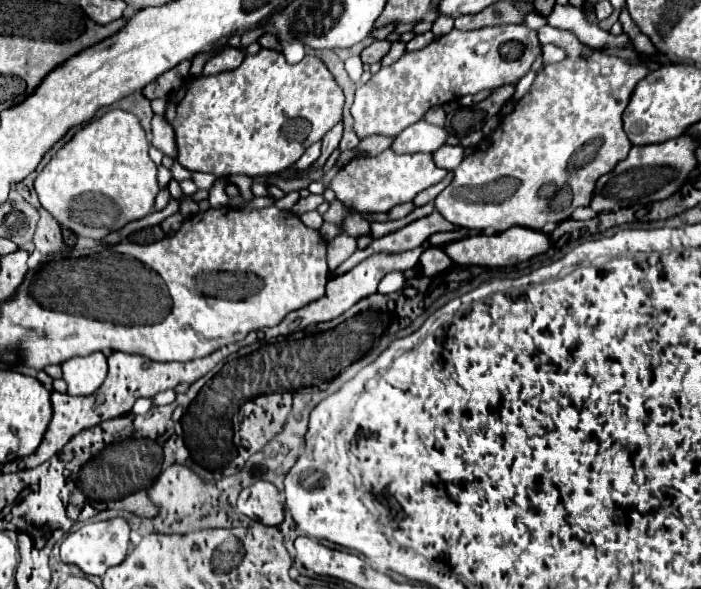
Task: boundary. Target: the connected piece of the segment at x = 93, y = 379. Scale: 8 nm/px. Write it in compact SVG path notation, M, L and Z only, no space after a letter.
M92 353L88 357L70 359L62 363L62 379L68 385L68 395L90 395L106 379L106 357Z

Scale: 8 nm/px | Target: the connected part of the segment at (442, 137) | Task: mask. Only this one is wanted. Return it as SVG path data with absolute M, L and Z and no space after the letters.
M424 119L406 127L392 143L396 153L434 153L438 147L446 143L446 129L426 123Z

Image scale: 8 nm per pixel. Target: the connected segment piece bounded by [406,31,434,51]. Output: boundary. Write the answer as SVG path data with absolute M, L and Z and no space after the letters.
M430 31L428 33L422 33L422 35L416 35L412 41L406 43L406 51L418 51L418 49L426 47L428 43L432 43L432 39L434 39L434 35Z

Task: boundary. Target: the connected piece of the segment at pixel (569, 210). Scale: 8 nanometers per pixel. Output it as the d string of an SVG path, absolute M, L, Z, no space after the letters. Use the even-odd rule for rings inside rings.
M550 25L540 27L538 37L540 41L550 41L562 47L566 51L566 59L556 65L548 65L540 75L536 75L528 93L514 101L514 111L506 115L500 127L456 167L452 183L434 201L442 217L458 227L478 229L482 233L490 231L490 235L498 235L516 225L540 231L548 221L564 221L574 213L576 207L590 205L596 181L610 173L618 161L626 159L632 147L622 129L622 113L636 85L648 75L648 67L606 55L600 49L580 43L574 33L554 29ZM564 193L568 195L566 207L554 209L552 201L558 201Z

